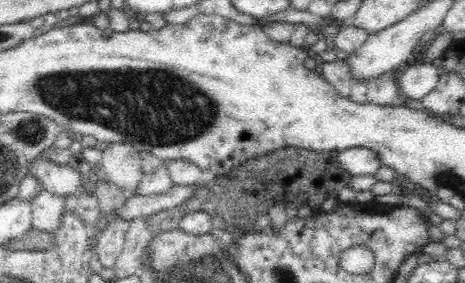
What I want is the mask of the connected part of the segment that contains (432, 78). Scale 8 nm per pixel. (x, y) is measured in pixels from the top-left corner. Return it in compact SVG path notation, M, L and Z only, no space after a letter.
M420 61L412 65L406 64L401 67L398 77L400 92L415 101L417 105L421 98L437 87L439 76L435 64L425 64Z

